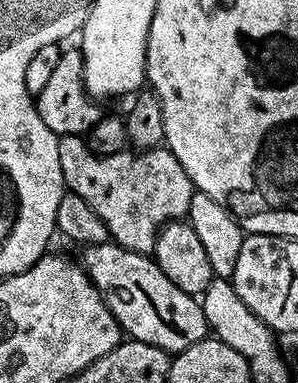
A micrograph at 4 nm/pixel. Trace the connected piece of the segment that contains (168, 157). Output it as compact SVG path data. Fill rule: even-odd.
M63 135L59 138L58 156L64 186L81 196L105 221L108 236L116 244L130 251L152 254L160 228L166 222L182 220L192 203L194 183L166 147L97 155L88 149L82 136Z

